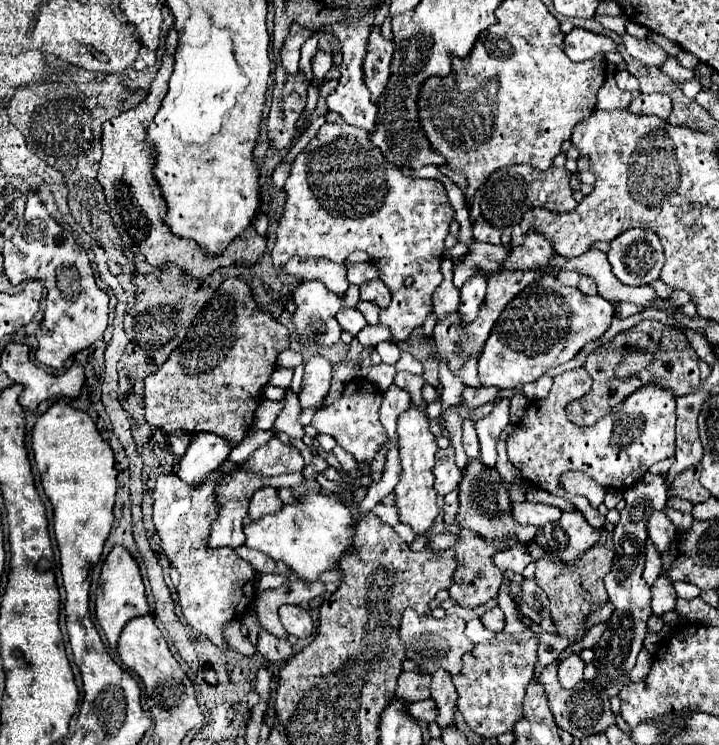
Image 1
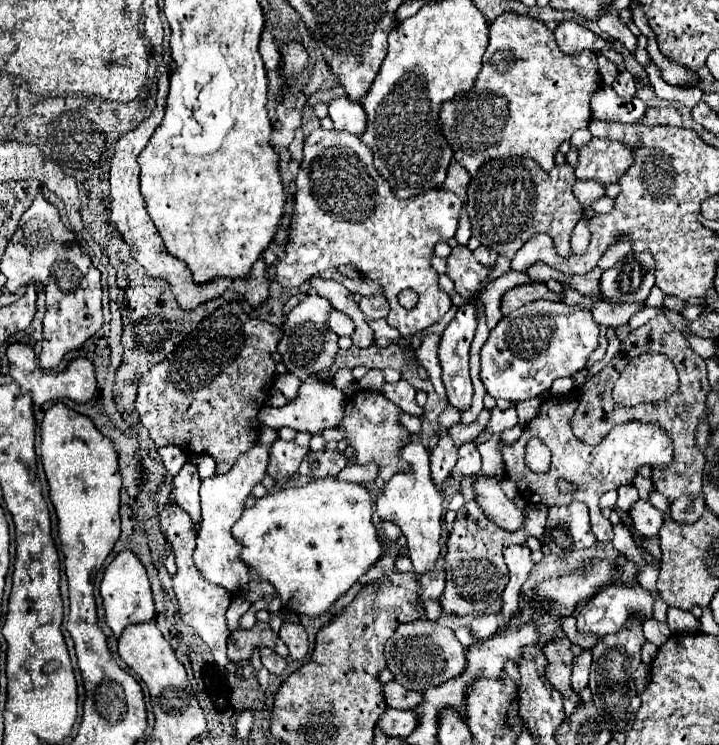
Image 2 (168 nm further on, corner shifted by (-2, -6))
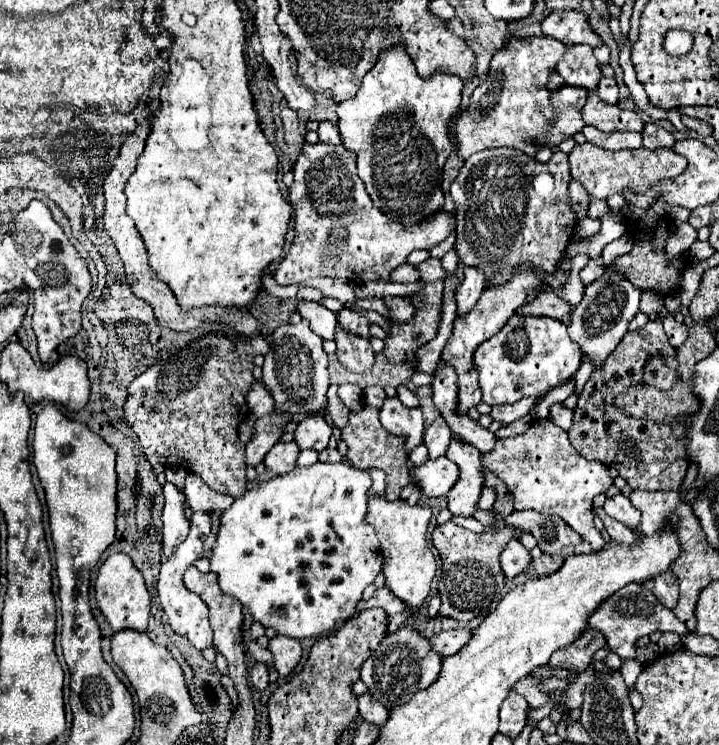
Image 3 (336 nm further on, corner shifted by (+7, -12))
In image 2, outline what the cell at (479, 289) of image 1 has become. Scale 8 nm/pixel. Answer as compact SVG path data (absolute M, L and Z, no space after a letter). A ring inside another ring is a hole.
M469 302L469 306L461 306L457 316L451 320L451 324L441 334L441 344L439 344L439 364L443 368L441 378L443 378L445 392L447 392L447 400L459 412L469 410L471 400L473 400L473 386L471 386L471 378L469 378L469 348L471 348L475 328L477 328L475 314L477 314L477 308L471 302Z

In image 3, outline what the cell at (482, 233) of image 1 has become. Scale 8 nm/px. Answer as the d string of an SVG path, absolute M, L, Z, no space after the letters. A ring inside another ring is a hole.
M464 268L464 282L460 284L460 288L456 290L456 304L458 304L458 314L468 314L476 300L480 298L480 294L484 292L486 284L484 284L484 276L480 276L480 272L476 272L476 268Z

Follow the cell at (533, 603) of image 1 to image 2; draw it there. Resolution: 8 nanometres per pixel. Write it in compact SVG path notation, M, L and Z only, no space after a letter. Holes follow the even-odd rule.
M553 642L553 646L545 646L543 654L547 658L545 670L547 670L547 680L551 682L551 686L559 690L563 698L579 706L581 698L571 688L571 660L573 660L571 646L561 646L561 642Z

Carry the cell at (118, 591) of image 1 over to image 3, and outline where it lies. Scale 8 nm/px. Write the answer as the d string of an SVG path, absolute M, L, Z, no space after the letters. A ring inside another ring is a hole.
M126 554L108 556L106 562L100 566L94 588L96 588L96 604L98 604L100 612L104 614L106 622L112 626L114 632L120 632L126 628L146 632L148 614L150 614L150 596L148 596L144 578L134 568L130 556L126 556Z

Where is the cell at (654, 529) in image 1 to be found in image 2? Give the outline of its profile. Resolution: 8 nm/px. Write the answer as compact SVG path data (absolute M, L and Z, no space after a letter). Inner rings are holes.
M637 500L631 504L629 508L629 514L633 518L633 524L635 528L643 534L643 536L657 536L657 530L661 528L661 518L663 514L651 506L649 502L643 502L643 500Z

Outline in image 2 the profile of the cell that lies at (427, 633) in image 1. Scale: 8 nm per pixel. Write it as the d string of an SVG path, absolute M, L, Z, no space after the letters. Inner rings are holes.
M415 620L401 624L399 630L385 642L385 660L387 668L393 672L393 680L405 686L407 690L423 692L431 686L439 686L449 678L461 674L465 670L465 648L455 638L453 630L439 626L433 620Z

